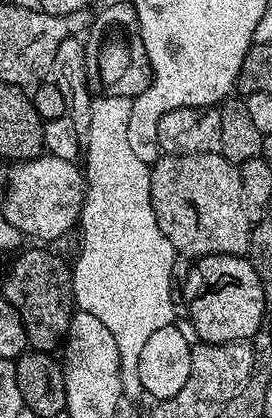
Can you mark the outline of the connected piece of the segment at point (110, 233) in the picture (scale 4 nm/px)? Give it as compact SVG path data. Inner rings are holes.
M95 95L90 102L90 123L84 128L84 179L86 182L86 200L82 203L82 214L80 217L80 229L82 228L82 245L78 248L78 257L72 260L72 279L74 281L74 303L77 311L96 314L104 326L108 326L108 331L112 333L112 338L116 340L116 350L120 350L120 382L122 383L122 394L127 401L134 400L137 396L143 395L142 383L140 382L140 350L144 350L144 342L156 330L164 326L174 324L176 320L176 307L169 300L170 275L172 274L172 264L176 259L174 248L168 242L164 230L160 230L158 216L154 213L154 207L150 201L150 170L151 165L140 162L136 154L132 151L128 142L128 114L132 114L132 100L128 96L103 96Z

